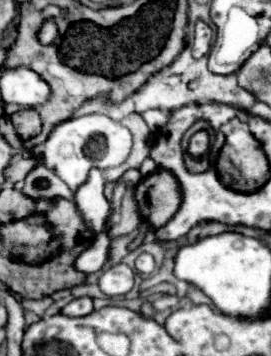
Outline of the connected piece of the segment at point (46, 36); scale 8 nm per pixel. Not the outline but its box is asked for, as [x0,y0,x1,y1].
[39,20,57,44]

